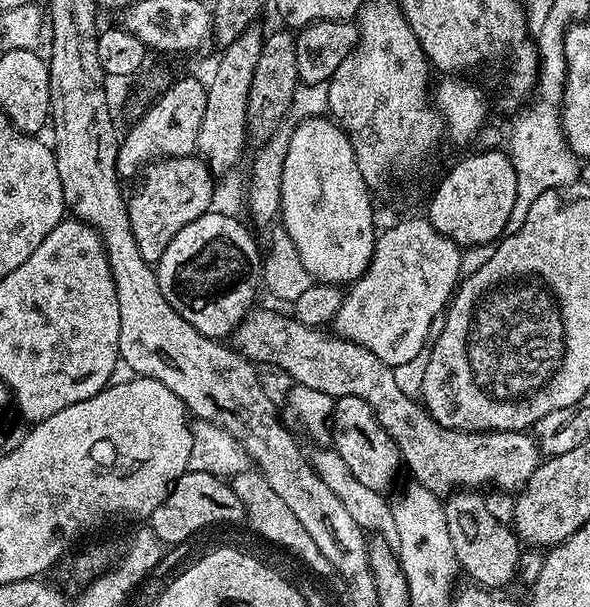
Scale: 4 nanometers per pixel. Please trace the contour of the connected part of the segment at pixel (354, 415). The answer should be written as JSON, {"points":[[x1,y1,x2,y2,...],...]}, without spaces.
{"points":[[340,397,335,400,334,411,330,419,332,447,348,463,348,471,364,483,364,487,372,487,372,491,385,494,386,488,398,477,400,458,398,448,388,431,378,422,378,416,364,403,364,399]]}

